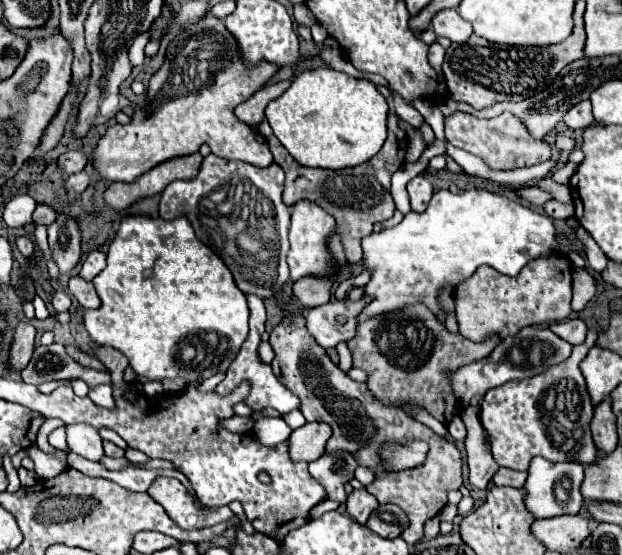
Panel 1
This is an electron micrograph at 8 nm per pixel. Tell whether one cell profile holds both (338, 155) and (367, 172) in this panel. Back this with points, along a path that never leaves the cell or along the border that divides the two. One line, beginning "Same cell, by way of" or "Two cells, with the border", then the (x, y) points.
Two cells, with the border (285, 147), (286, 151), (289, 151), (290, 155), (304, 167), (333, 170), (355, 167), (356, 165), (371, 161), (380, 152), (388, 136), (387, 121)

